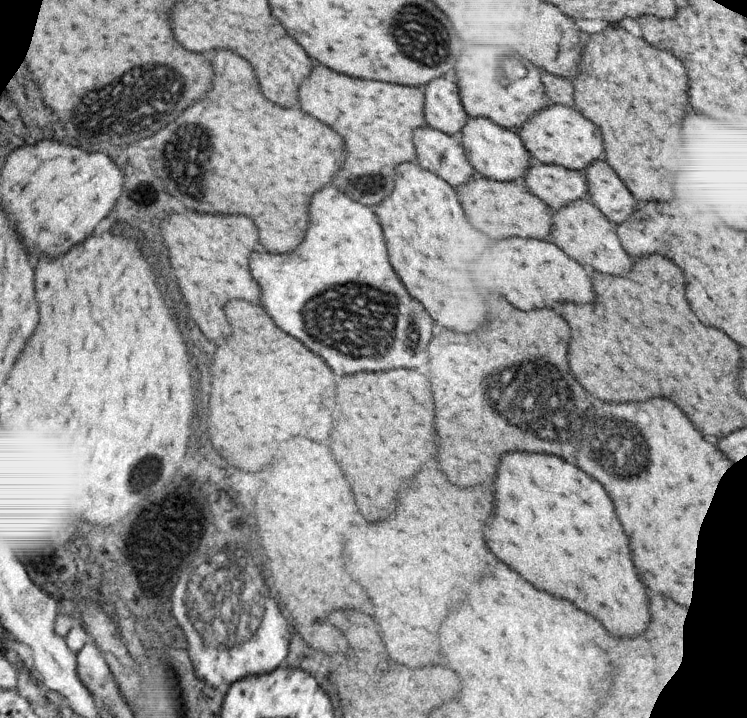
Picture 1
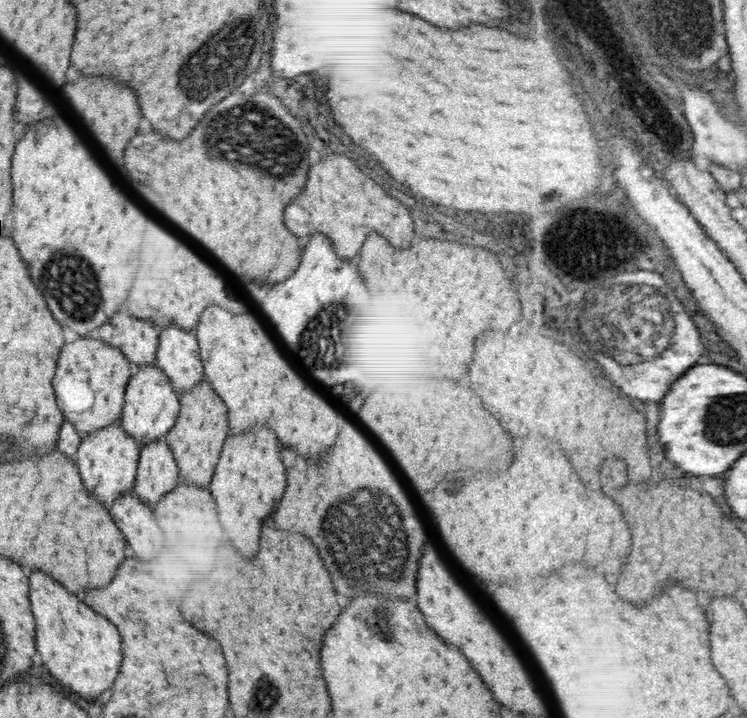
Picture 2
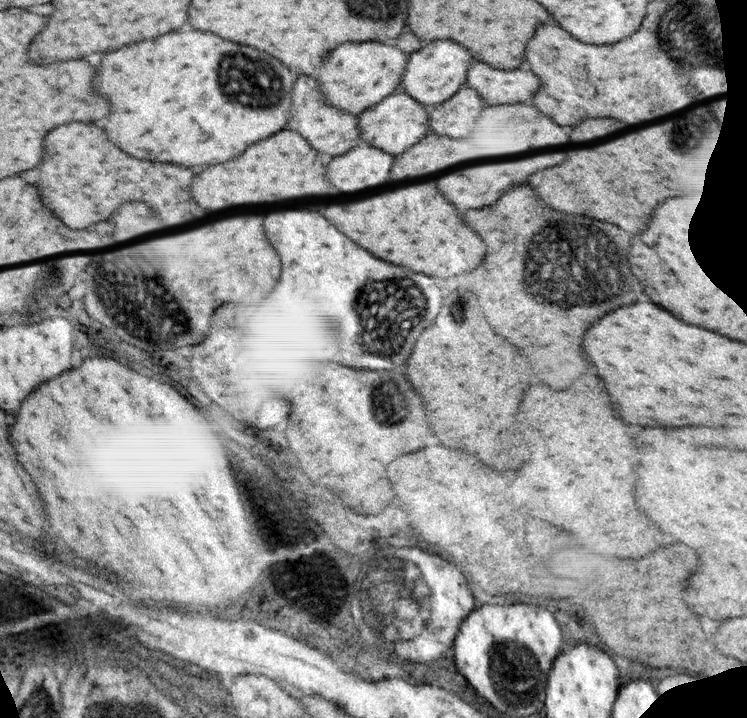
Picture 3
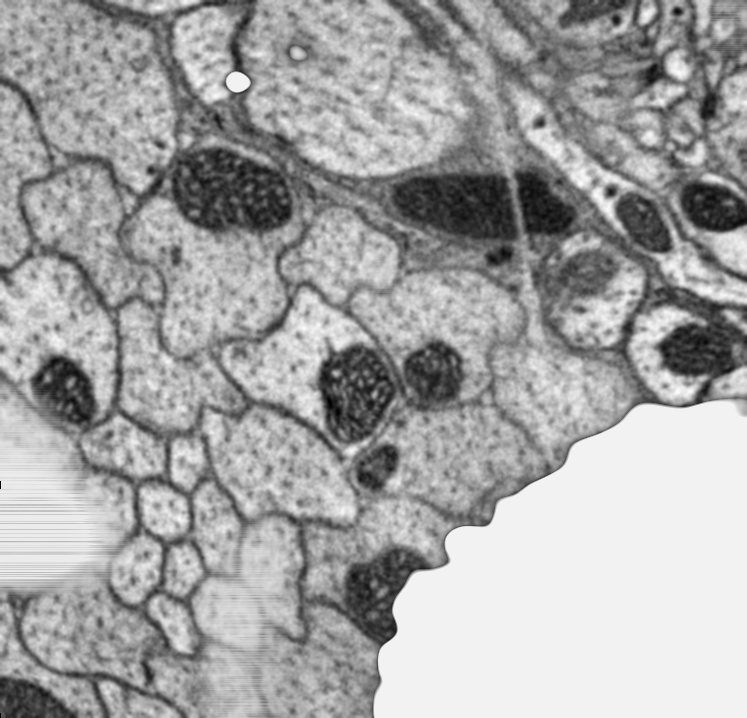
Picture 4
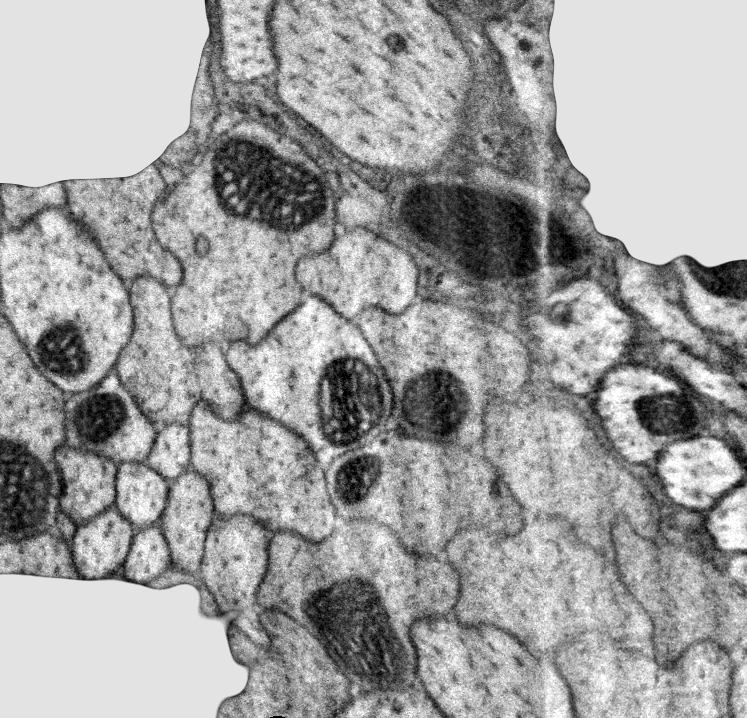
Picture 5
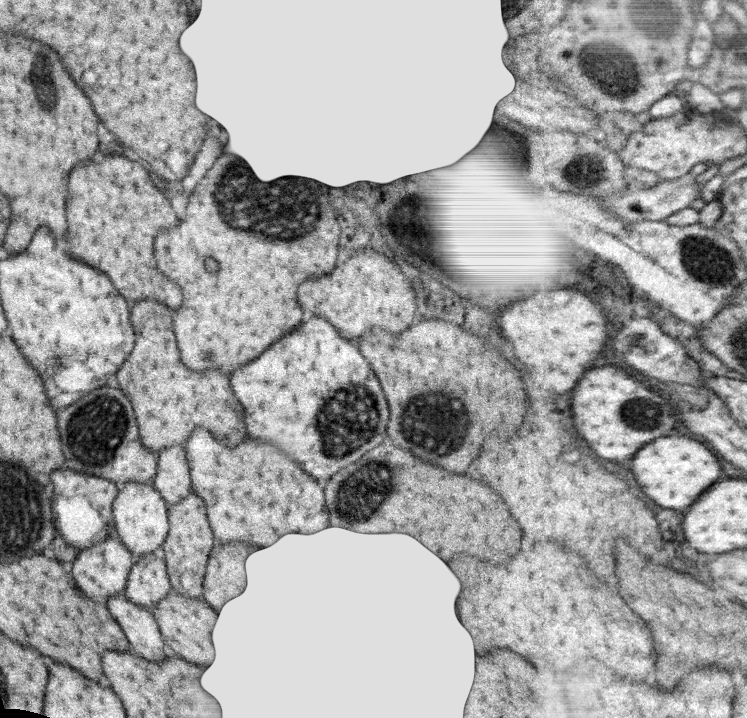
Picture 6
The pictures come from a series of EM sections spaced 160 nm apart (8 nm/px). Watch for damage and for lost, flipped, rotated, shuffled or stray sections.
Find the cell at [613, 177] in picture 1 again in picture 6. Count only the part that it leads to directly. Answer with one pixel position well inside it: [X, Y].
[136, 623]

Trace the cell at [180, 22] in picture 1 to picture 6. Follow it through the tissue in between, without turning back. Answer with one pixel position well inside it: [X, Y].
[113, 211]

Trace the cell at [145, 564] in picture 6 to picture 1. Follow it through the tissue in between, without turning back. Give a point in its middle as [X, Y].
[557, 186]

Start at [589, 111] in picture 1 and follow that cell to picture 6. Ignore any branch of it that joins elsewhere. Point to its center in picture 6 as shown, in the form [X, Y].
[72, 630]

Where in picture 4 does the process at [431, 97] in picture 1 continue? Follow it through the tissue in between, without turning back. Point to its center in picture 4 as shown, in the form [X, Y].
[120, 445]

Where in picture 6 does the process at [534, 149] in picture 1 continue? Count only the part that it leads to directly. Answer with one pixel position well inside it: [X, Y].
[101, 571]

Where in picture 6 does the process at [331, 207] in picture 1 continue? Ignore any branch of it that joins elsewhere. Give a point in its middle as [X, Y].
[312, 395]

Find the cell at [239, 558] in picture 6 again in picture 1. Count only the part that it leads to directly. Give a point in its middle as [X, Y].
[532, 273]

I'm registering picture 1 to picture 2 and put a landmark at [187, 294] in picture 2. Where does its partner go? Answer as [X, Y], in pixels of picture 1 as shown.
[405, 152]

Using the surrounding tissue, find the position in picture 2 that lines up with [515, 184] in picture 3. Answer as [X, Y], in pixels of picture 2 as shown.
[271, 531]

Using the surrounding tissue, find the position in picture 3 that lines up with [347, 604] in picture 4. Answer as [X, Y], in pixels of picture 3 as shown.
[576, 212]

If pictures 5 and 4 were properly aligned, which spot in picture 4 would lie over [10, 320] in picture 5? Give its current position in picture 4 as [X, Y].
[9, 391]

